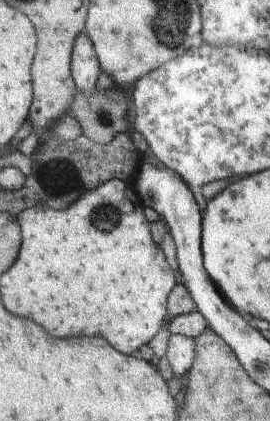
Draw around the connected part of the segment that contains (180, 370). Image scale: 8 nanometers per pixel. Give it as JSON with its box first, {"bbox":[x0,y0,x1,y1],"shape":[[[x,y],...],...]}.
{"bbox":[165,334,195,379],"shape":[[[171,334],[165,356],[174,376],[185,379],[195,362],[195,338],[184,334]]]}

